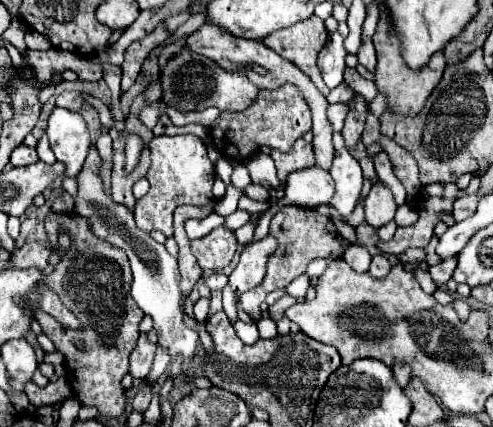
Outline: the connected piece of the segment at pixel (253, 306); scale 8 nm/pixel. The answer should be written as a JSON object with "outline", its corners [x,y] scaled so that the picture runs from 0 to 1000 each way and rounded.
{"outline":[[[572,489],[548,522],[548,550],[564,560],[564,583],[556,588],[556,597],[548,597],[544,607],[544,635],[540,635],[540,649],[535,658],[499,681],[491,696],[487,696],[487,710],[491,710],[491,724],[503,733],[503,738],[515,738],[523,747],[527,738],[527,710],[540,700],[540,691],[548,681],[560,681],[568,672],[580,672],[596,649],[604,649],[609,639],[621,635],[621,621],[633,611],[633,607],[645,607],[645,602],[669,602],[677,593],[690,588],[694,569],[686,560],[686,541],[677,532],[677,522],[665,513],[665,508],[653,508],[653,504],[641,504],[641,494],[584,494],[584,489]]]}

